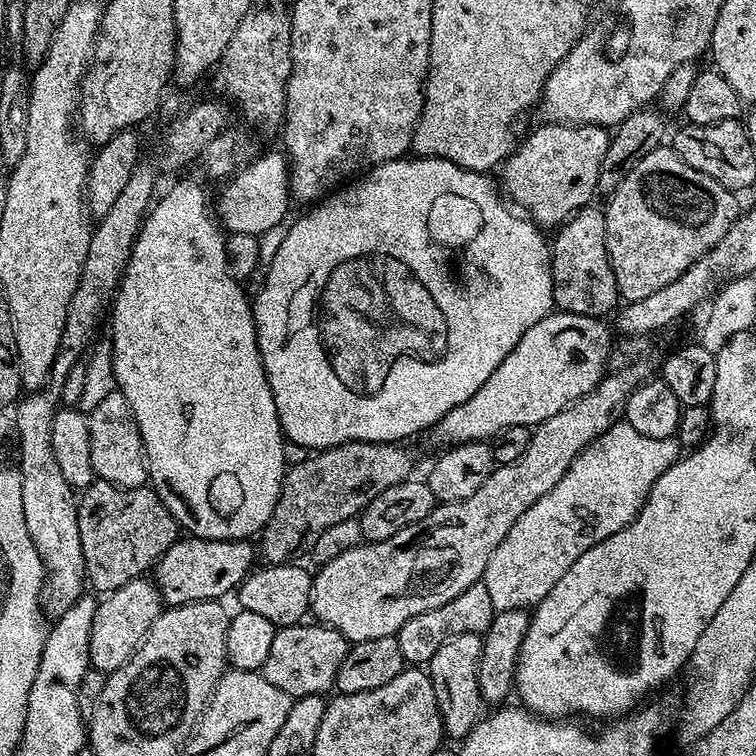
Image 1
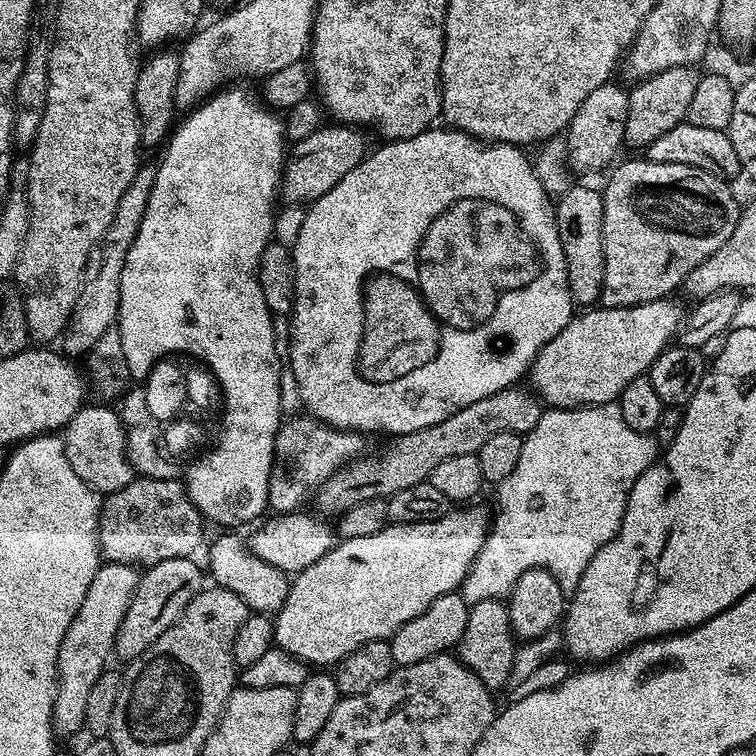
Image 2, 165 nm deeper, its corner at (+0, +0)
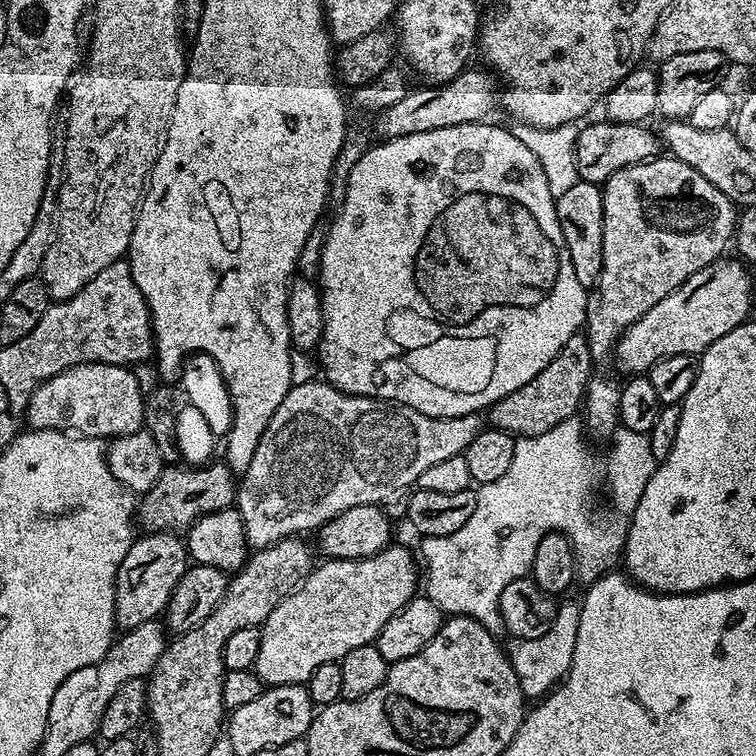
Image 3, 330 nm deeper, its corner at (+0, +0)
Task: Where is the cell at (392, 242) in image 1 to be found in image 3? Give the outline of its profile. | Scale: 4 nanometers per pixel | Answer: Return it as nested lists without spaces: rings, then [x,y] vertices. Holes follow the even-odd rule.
[[[477,122],[446,126],[442,130],[426,130],[422,134],[406,134],[402,138],[376,142],[362,154],[362,158],[358,158],[356,165],[349,170],[347,187],[342,193],[344,205],[341,206],[340,213],[333,218],[332,225],[328,228],[328,237],[320,244],[318,277],[322,314],[324,315],[324,329],[318,349],[318,368],[323,379],[327,383],[333,384],[338,390],[351,396],[369,396],[375,400],[391,400],[393,404],[405,404],[418,410],[418,414],[426,414],[430,418],[458,418],[459,416],[480,414],[502,398],[506,398],[506,394],[514,394],[514,390],[518,390],[518,386],[526,386],[526,382],[530,382],[530,378],[534,378],[534,374],[541,372],[564,349],[566,342],[570,342],[570,338],[583,329],[589,293],[582,286],[582,282],[578,282],[578,278],[574,278],[574,262],[570,262],[570,250],[566,250],[566,238],[562,234],[562,226],[556,213],[556,197],[550,194],[550,182],[546,182],[546,174],[542,170],[538,158],[534,158],[534,154],[530,154],[530,149],[522,146],[522,142],[518,142],[518,138],[514,138],[514,134],[507,127],[499,128],[498,125],[492,123]]]

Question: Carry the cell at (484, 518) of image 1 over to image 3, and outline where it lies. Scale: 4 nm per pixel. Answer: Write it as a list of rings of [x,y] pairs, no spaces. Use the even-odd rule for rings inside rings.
[[[389,546],[384,548],[378,554],[374,554],[365,560],[330,560],[325,559],[323,562],[317,563],[312,569],[312,573],[301,582],[293,592],[289,594],[282,602],[278,602],[278,606],[274,606],[274,610],[264,620],[260,628],[260,637],[262,638],[262,646],[258,650],[258,658],[256,659],[255,673],[260,677],[265,685],[275,686],[277,684],[303,684],[307,685],[310,674],[314,670],[318,670],[318,666],[323,664],[335,664],[346,654],[350,654],[350,650],[358,650],[358,646],[366,646],[373,643],[376,636],[382,630],[382,626],[386,626],[386,622],[390,622],[390,618],[394,618],[394,614],[398,614],[398,610],[402,610],[402,606],[406,606],[411,602],[412,597],[418,592],[418,568],[412,565],[412,556],[404,548],[395,548]]]

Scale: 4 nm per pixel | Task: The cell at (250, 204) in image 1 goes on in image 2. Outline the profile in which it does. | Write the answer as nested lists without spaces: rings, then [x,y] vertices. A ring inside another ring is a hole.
[[[339,122],[329,123],[314,130],[306,138],[295,141],[291,145],[284,161],[284,170],[280,177],[280,196],[289,205],[307,206],[313,204],[326,190],[338,186],[354,166],[364,161],[370,145],[364,141],[365,133],[355,126],[349,126]]]

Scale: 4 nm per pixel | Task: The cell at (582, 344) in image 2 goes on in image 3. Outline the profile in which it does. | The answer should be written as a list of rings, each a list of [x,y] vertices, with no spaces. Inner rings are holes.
[[[721,258],[710,262],[698,274],[694,274],[678,290],[666,294],[658,306],[650,306],[638,322],[634,322],[620,335],[614,353],[614,364],[624,374],[644,374],[662,358],[674,358],[678,354],[696,356],[722,334],[730,334],[739,324],[749,319],[752,308],[752,276],[739,259]]]

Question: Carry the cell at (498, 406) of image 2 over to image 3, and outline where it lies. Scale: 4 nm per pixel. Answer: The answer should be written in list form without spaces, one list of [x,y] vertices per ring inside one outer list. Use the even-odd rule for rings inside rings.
[[[587,335],[572,336],[564,349],[541,372],[534,374],[526,386],[518,386],[514,394],[506,394],[506,398],[487,409],[487,423],[503,432],[511,432],[517,438],[546,434],[546,430],[554,430],[558,422],[573,419],[581,411],[584,394],[588,391],[588,381],[593,375],[594,361],[588,349]]]

